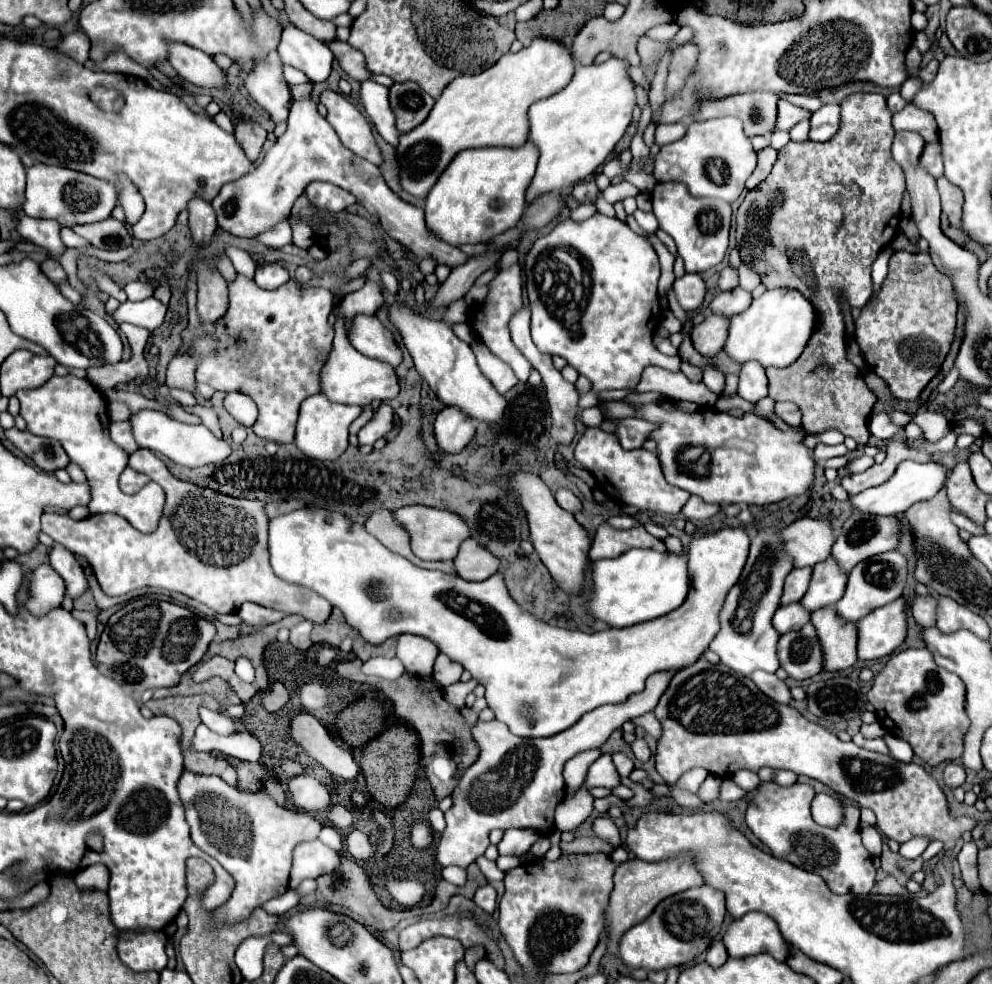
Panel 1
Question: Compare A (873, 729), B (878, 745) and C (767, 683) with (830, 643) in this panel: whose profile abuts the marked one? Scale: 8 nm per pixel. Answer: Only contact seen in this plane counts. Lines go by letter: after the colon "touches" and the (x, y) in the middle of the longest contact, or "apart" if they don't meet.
A: apart
B: apart
C: apart

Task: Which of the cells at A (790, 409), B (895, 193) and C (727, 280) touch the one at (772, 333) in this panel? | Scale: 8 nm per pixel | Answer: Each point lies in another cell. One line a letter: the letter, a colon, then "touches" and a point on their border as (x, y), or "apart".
A: apart
B: touches (813, 329)
C: apart

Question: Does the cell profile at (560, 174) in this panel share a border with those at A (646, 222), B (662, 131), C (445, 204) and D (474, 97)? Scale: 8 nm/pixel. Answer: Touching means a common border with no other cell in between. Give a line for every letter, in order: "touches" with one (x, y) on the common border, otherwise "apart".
A: apart
B: apart
C: touches (534, 172)
D: touches (544, 98)

